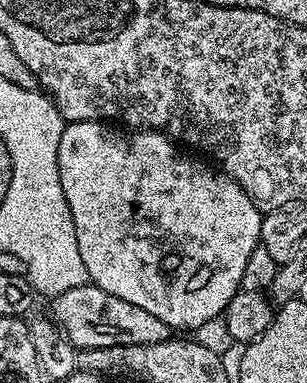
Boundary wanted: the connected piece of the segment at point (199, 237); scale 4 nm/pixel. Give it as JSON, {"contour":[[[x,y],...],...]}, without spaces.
{"contour":[[[71,121],[67,124],[66,130],[58,135],[58,182],[60,187],[64,187],[64,199],[68,199],[72,223],[76,223],[76,247],[80,247],[80,259],[84,259],[87,278],[104,291],[108,291],[108,295],[116,295],[135,307],[144,307],[148,315],[164,319],[164,323],[168,323],[171,330],[197,331],[200,323],[208,323],[208,319],[223,316],[230,300],[240,292],[244,266],[247,265],[252,251],[259,248],[262,240],[264,214],[252,203],[252,199],[248,199],[248,195],[233,179],[197,156],[185,157],[184,154],[177,153],[182,151],[179,151],[175,142],[163,133],[155,133],[148,129],[126,131],[126,134],[122,134],[121,131],[123,132],[121,128],[110,123]]]}

